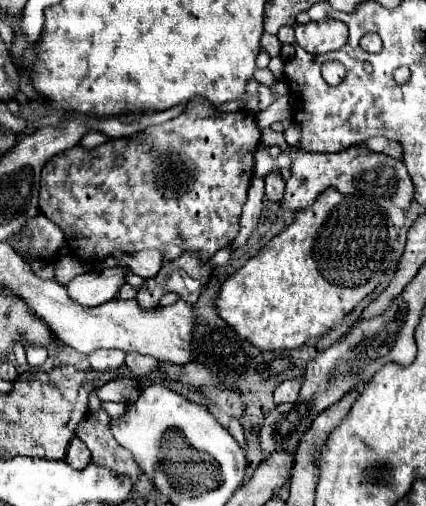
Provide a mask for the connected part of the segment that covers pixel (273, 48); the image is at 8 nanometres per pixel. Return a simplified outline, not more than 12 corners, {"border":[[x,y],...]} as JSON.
{"border":[[263,33],[261,47],[271,57],[279,57],[281,43],[277,35]]}

